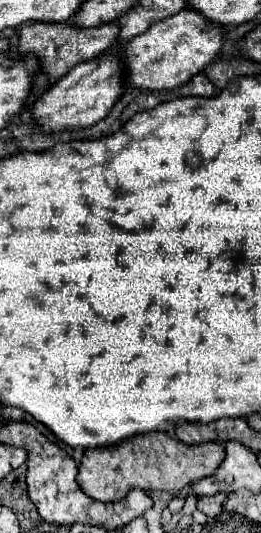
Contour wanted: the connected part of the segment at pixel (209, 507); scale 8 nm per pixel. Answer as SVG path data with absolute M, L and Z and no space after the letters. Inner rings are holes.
M218 493L218 495L210 495L210 497L198 497L196 509L200 509L202 513L206 513L208 517L218 517L222 513L222 503L224 503L226 495Z

